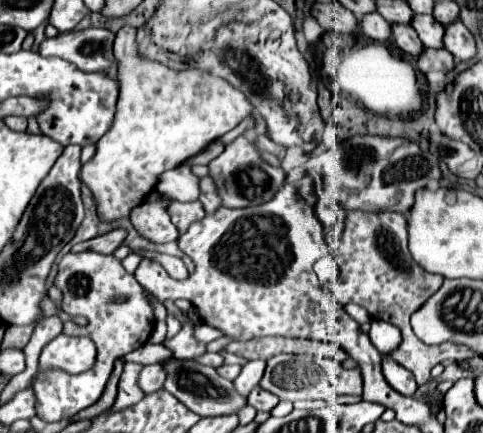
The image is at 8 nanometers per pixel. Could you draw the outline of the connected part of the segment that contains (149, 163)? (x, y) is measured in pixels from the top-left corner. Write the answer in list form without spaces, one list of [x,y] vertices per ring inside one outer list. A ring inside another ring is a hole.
[[[125,24],[115,36],[115,58],[119,60],[119,100],[115,120],[109,132],[97,142],[95,156],[81,168],[81,180],[91,188],[97,202],[97,212],[103,220],[129,216],[131,208],[141,204],[143,198],[153,190],[157,174],[179,166],[185,162],[185,158],[191,158],[209,142],[233,130],[253,112],[253,106],[249,106],[247,98],[237,88],[221,82],[221,78],[209,78],[209,74],[201,70],[175,72],[157,62],[141,60],[137,54],[135,32],[135,26]]]

